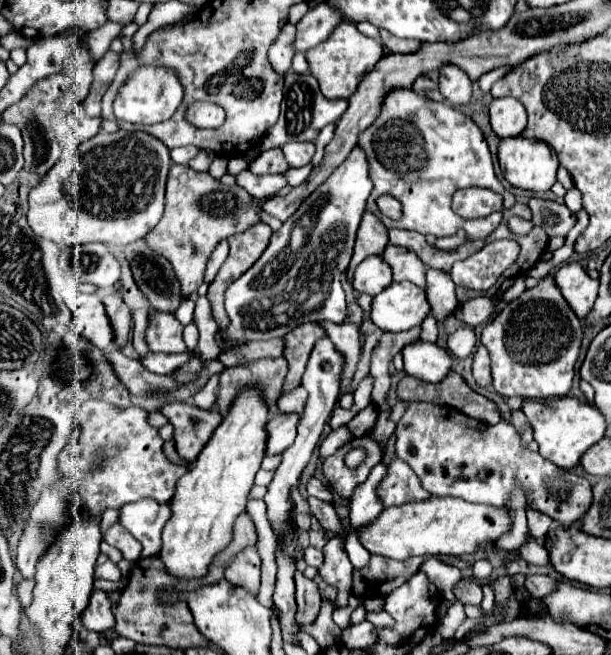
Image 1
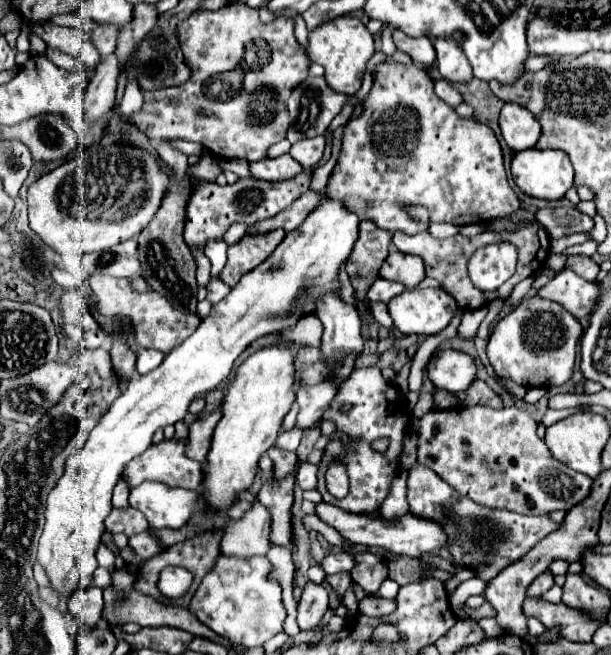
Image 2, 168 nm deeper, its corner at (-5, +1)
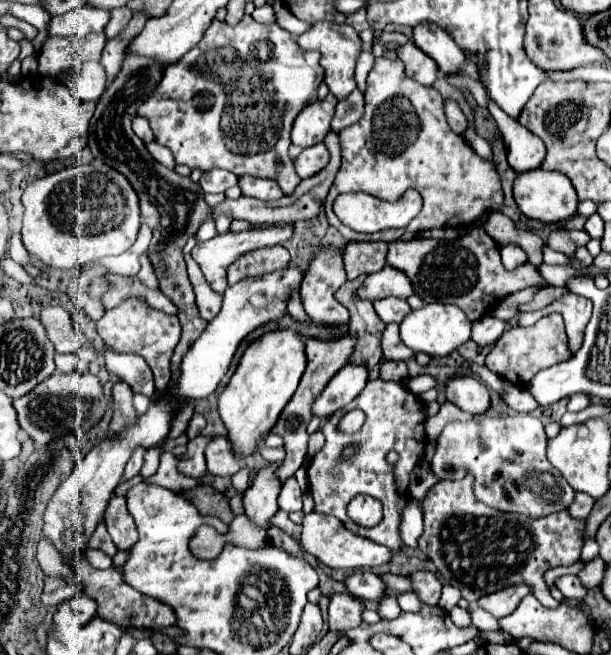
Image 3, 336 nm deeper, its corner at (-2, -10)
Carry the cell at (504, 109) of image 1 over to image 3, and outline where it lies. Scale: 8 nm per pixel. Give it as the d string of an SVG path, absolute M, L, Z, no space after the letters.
M489 101L489 113L497 121L497 127L501 131L509 165L517 173L537 169L545 159L543 141L537 139L537 135L533 135L529 129L525 129L517 119L509 119L509 115L505 115L493 101Z

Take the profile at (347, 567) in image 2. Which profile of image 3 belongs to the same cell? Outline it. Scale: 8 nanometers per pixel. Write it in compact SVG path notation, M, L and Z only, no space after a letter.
M369 569L351 571L343 583L345 583L347 591L349 591L353 597L359 597L359 599L379 601L381 595L383 595L383 583L381 583L379 575L375 575L375 573L369 571Z

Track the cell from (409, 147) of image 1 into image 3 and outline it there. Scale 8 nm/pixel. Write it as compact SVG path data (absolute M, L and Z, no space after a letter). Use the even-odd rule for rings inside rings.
M383 57L375 59L375 65L367 77L365 113L357 123L339 131L339 141L341 141L343 161L341 161L341 171L337 171L337 179L333 181L333 187L329 189L329 195L325 199L325 213L327 213L329 225L335 227L343 235L345 241L385 241L385 243L389 243L389 241L401 239L401 235L407 231L417 233L423 229L443 229L443 227L451 227L451 229L459 227L461 229L461 227L473 225L485 213L503 209L505 197L501 191L501 177L495 169L495 163L479 157L461 135L451 131L451 127L445 121L441 93L435 91L433 87L423 87L417 81L413 81L411 77L407 77L403 63L399 59L397 61L389 61ZM407 189L415 189L421 193L423 209L405 227L405 231L403 229L385 229L385 231L377 231L377 233L355 233L349 227L345 227L339 219L335 219L335 213L331 209L335 195L341 195L345 191L363 191L363 193L369 193L369 195L381 197L381 199L399 199Z

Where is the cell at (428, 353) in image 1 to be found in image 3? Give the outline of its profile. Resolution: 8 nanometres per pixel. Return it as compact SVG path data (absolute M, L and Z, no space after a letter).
M453 375L447 379L445 385L445 397L459 409L479 415L489 409L489 391L487 387L467 375Z

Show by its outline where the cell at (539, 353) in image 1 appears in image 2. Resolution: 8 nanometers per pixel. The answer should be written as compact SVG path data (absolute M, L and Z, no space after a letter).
M530 296L530 298L522 300L518 308L514 308L494 326L494 330L490 334L490 342L486 346L486 354L488 354L488 360L498 378L510 378L522 386L560 386L566 380L570 380L570 376L572 376L582 332L584 332L582 324L560 304L538 298L538 296Z

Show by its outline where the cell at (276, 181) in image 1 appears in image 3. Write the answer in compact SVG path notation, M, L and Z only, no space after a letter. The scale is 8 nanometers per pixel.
M213 169L213 171L205 171L199 179L201 187L205 193L223 193L227 187L237 185L237 175L233 175L231 171L225 169Z

